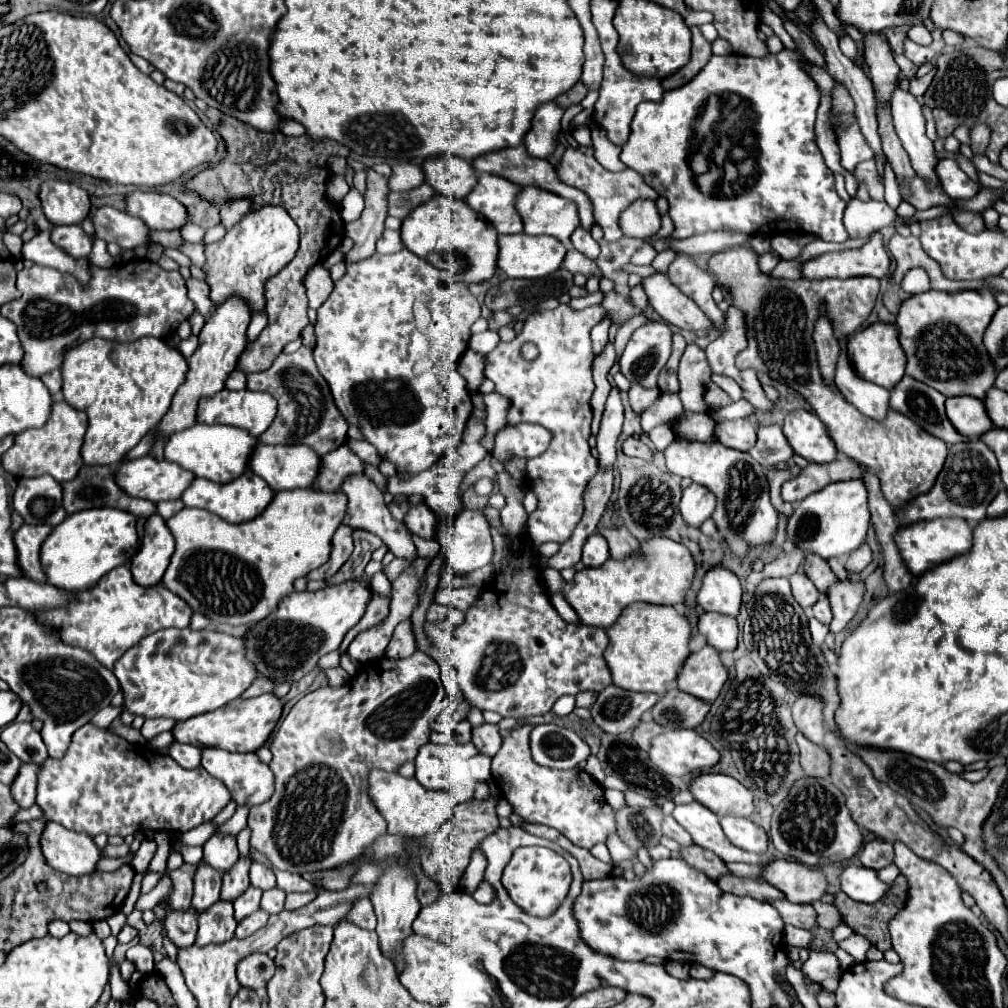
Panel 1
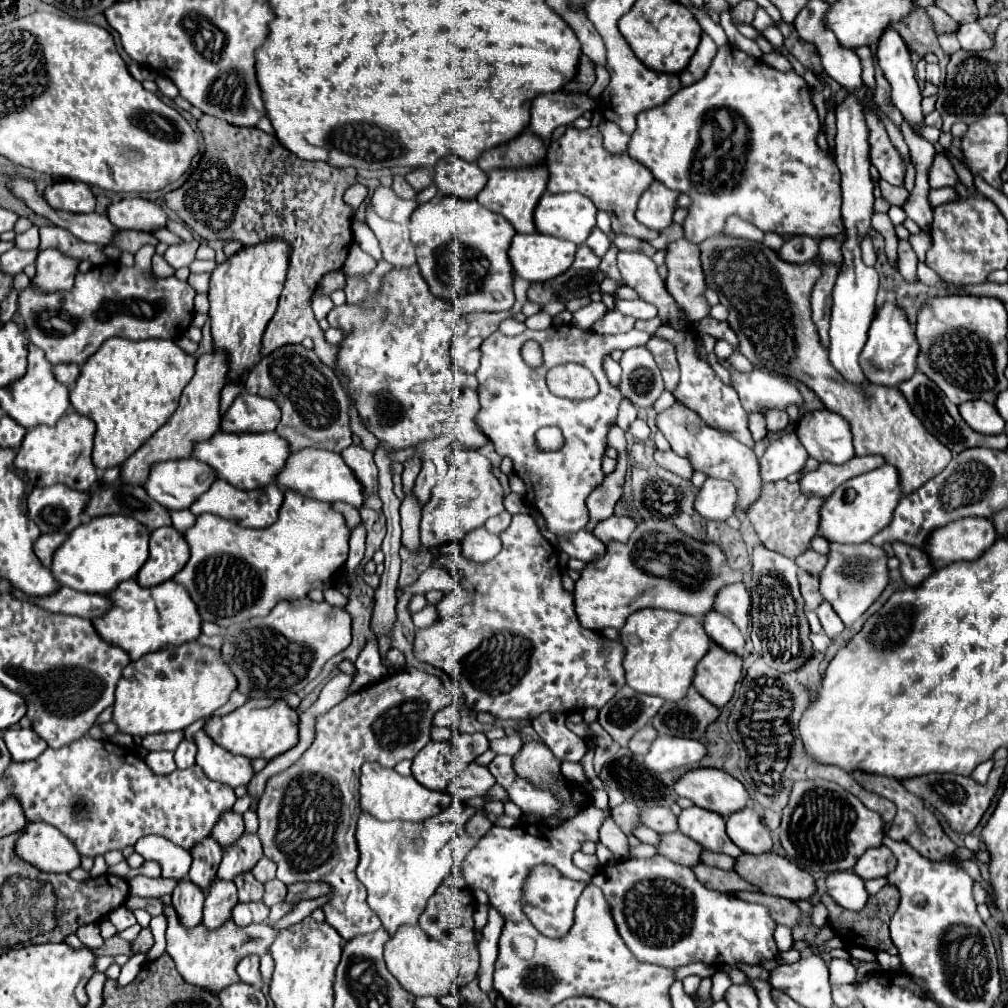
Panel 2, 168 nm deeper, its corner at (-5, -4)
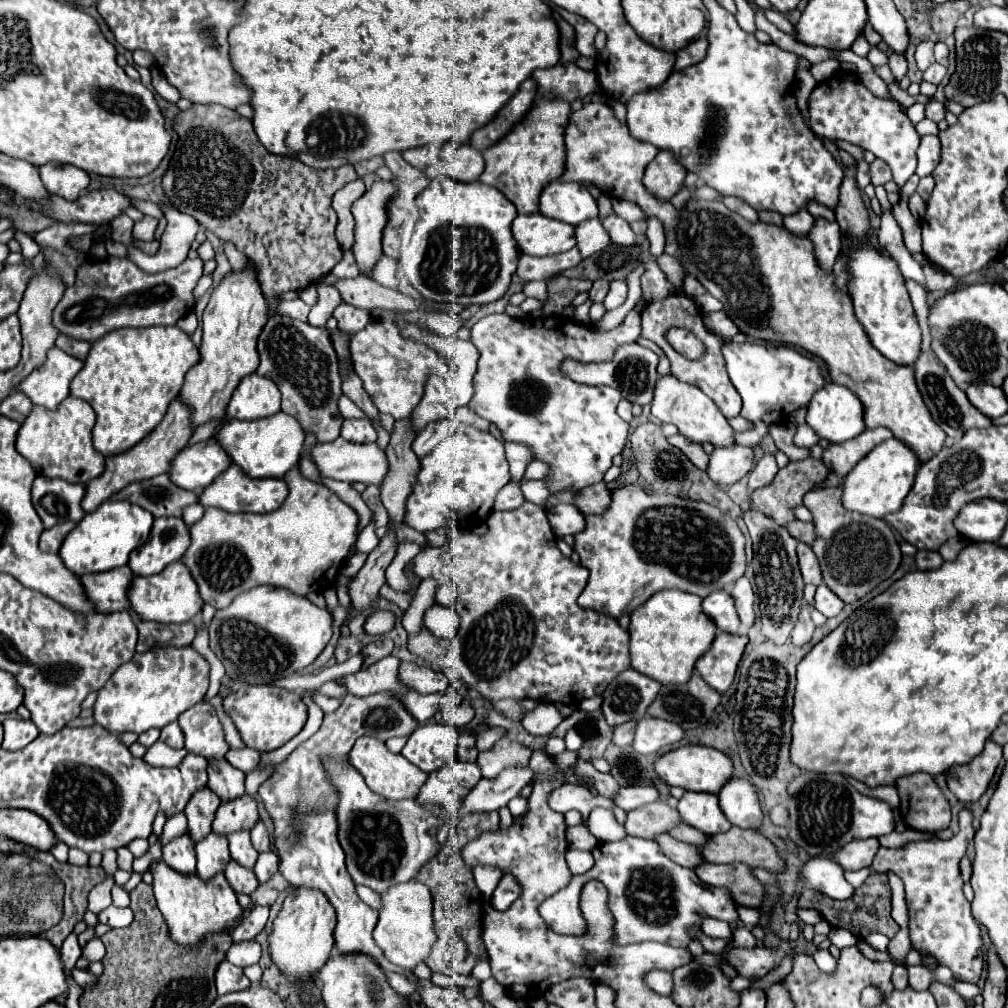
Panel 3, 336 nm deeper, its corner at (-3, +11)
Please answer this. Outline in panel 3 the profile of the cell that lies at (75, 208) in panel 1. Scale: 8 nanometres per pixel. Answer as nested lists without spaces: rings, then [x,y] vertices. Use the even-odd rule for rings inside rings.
[[[60,164],[40,166],[40,178],[50,194],[64,196],[66,200],[76,200],[76,196],[80,196],[90,182],[88,174],[80,172],[80,168]]]

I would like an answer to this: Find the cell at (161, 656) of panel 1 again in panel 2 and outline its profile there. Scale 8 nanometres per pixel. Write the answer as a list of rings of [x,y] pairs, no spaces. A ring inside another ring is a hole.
[[[198,641],[182,643],[182,645],[168,645],[162,651],[154,651],[144,655],[138,661],[132,661],[124,667],[122,679],[118,681],[116,689],[116,703],[114,703],[114,723],[118,725],[120,733],[128,735],[150,735],[160,731],[182,731],[184,727],[192,725],[198,719],[210,717],[216,709],[220,709],[230,695],[236,691],[238,679],[222,659],[220,651],[206,647]]]

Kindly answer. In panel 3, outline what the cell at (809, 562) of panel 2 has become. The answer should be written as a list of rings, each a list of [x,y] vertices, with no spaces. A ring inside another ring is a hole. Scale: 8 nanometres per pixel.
[[[792,520],[788,524],[788,530],[792,532],[792,536],[800,542],[806,542],[806,544],[812,544],[812,540],[816,538],[814,536],[814,526],[810,522],[802,522],[802,520]]]

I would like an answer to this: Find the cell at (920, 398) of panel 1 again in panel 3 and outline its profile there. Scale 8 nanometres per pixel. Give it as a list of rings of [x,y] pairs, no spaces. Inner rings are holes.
[[[906,280],[906,288],[910,292],[910,298],[912,298],[912,304],[914,304],[914,310],[916,310],[916,316],[918,316],[918,324],[922,328],[922,354],[920,358],[916,360],[914,364],[914,370],[916,370],[916,382],[918,382],[918,390],[926,402],[926,406],[930,408],[930,414],[934,418],[934,422],[954,440],[960,440],[960,436],[968,430],[968,428],[988,428],[992,424],[992,420],[988,416],[984,416],[982,412],[978,412],[970,400],[966,398],[966,392],[960,390],[950,374],[946,372],[946,368],[942,366],[942,362],[936,358],[936,354],[932,352],[930,348],[930,342],[932,342],[932,334],[930,334],[930,324],[928,324],[928,302],[926,302],[926,292],[924,288],[914,282],[914,280]]]

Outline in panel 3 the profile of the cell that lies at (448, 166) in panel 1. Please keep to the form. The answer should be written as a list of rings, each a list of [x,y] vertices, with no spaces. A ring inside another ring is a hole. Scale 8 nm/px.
[[[446,142],[440,150],[440,172],[460,182],[476,182],[484,172],[482,152],[470,144]]]

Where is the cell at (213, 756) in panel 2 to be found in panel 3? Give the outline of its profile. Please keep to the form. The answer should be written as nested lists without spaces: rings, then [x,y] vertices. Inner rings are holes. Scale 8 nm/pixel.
[[[200,702],[188,712],[182,712],[178,716],[178,726],[184,732],[184,746],[188,752],[204,758],[226,756],[230,746],[224,740],[222,724],[218,722],[216,710],[210,704]]]

